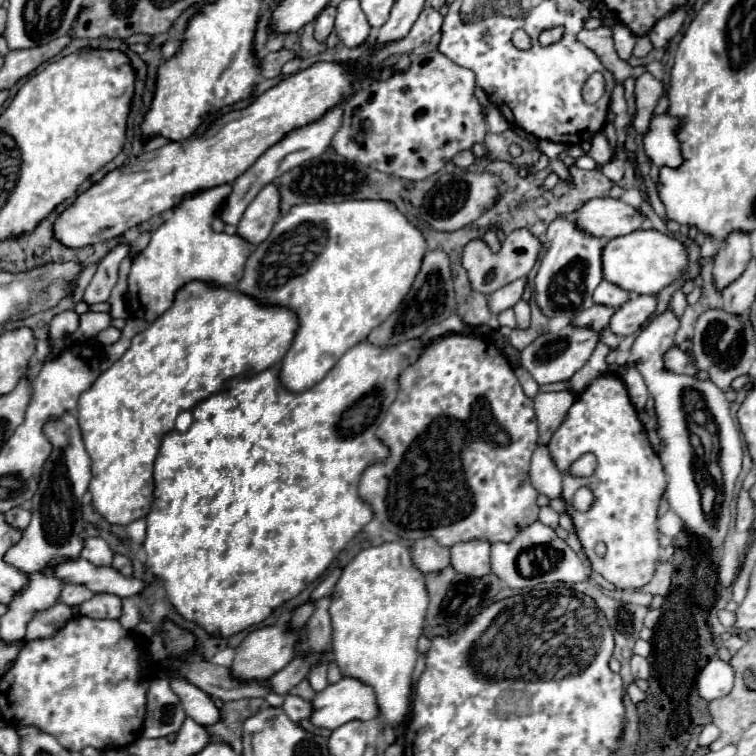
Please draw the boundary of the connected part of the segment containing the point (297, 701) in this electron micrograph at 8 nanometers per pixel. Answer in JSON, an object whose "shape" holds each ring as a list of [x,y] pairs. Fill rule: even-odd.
{"shape":[[[285,695],[281,709],[285,711],[285,715],[291,721],[301,721],[301,719],[307,719],[311,715],[311,703],[301,699],[301,697],[293,697],[293,695]]]}

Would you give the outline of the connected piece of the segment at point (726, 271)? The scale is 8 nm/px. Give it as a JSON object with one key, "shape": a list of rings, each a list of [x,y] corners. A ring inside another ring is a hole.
{"shape":[[[735,231],[725,239],[721,249],[715,255],[713,263],[713,285],[717,291],[723,291],[747,269],[751,261],[751,243],[749,235]]]}

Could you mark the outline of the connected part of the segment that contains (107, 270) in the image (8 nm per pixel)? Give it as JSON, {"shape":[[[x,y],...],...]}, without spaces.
{"shape":[[[117,245],[117,249],[113,249],[97,267],[89,287],[85,289],[85,295],[83,295],[83,301],[87,301],[89,305],[93,303],[101,303],[101,301],[107,301],[109,299],[109,293],[113,289],[113,285],[117,283],[117,269],[119,269],[119,263],[121,259],[129,253],[129,247],[127,245]]]}

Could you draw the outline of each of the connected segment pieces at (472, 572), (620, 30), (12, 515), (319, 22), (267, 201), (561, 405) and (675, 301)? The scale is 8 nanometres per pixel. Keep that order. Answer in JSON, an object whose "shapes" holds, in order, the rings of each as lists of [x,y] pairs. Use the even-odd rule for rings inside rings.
{"shapes":[[[[467,541],[451,547],[451,567],[457,573],[469,577],[483,577],[491,573],[489,565],[489,549],[487,541]]],[[[617,23],[613,27],[613,37],[615,37],[615,49],[619,53],[621,59],[629,59],[633,45],[635,45],[635,37],[633,33],[629,33],[629,29],[625,29],[621,23]]],[[[17,507],[17,509],[9,509],[5,513],[5,517],[7,517],[7,523],[11,523],[13,527],[25,529],[25,525],[29,525],[29,521],[31,521],[31,511],[27,511],[23,507]]],[[[327,7],[325,11],[319,13],[319,17],[315,19],[315,39],[325,43],[327,37],[331,35],[333,31],[333,21],[335,21],[335,9],[333,7]]],[[[273,183],[261,189],[261,193],[245,209],[241,223],[237,225],[237,235],[245,237],[251,245],[259,245],[269,237],[275,221],[279,217],[279,193]]],[[[569,391],[537,393],[535,413],[537,413],[537,423],[539,423],[539,445],[549,443],[553,431],[561,425],[573,401],[575,401],[575,395],[571,395]]],[[[677,289],[677,291],[673,293],[673,297],[671,297],[671,307],[673,307],[673,313],[675,313],[677,317],[681,317],[681,313],[685,311],[687,301],[685,301],[685,293],[683,293],[681,289]]]]}

